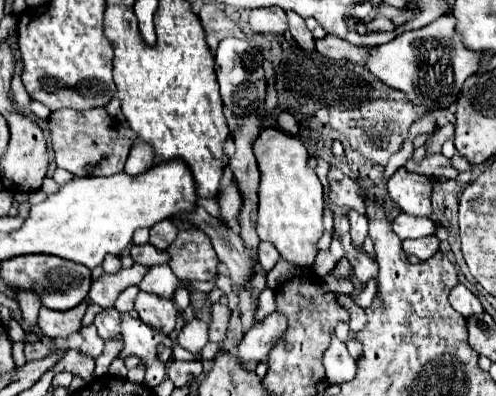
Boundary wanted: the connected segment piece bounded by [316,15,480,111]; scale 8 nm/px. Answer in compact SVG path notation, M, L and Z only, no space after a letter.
M442 15L426 27L402 33L390 43L378 45L370 51L366 47L350 45L348 41L332 37L332 35L326 35L324 39L316 39L316 49L334 61L348 59L352 63L366 65L388 87L400 89L402 93L408 95L412 103L424 101L424 107L432 111L432 109L448 107L450 103L454 103L460 93L460 87L472 73L476 73L478 63L480 63L480 53L468 51L462 45L462 39L454 31L454 27L456 27L456 19L452 15Z

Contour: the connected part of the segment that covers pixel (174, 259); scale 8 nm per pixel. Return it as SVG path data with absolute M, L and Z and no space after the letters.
M180 229L174 243L166 249L170 255L168 265L182 281L212 281L216 277L218 257L208 237L196 229Z

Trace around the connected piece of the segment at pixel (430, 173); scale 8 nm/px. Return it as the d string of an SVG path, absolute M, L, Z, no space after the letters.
M442 153L438 155L426 155L424 159L416 161L410 159L406 163L406 171L414 171L416 175L426 175L426 177L442 177L442 175L458 175L458 171L450 165L450 159L446 159Z

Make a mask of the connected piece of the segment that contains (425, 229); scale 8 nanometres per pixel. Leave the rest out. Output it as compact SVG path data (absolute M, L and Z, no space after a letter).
M400 213L396 219L392 219L392 229L400 239L420 239L434 233L434 221L428 217L412 217L406 213Z

